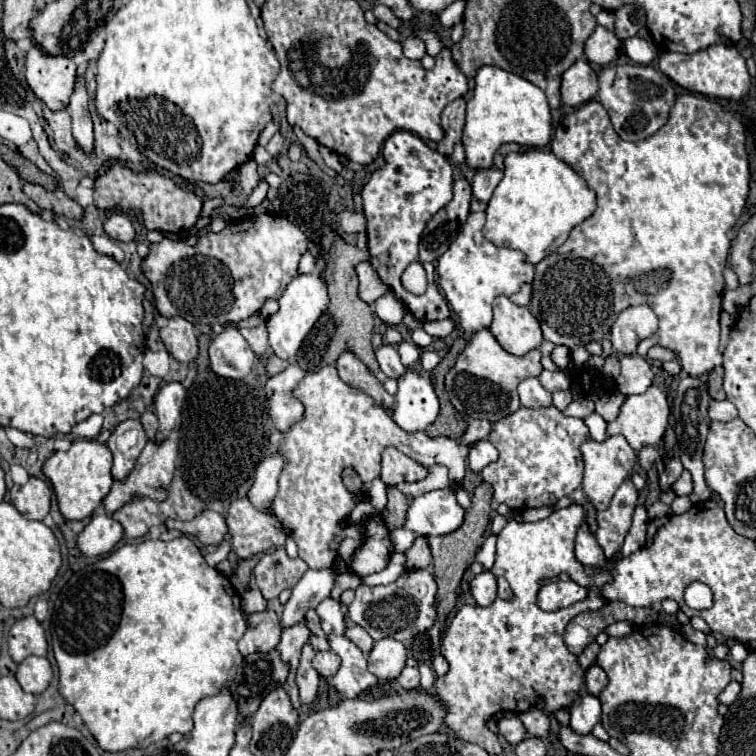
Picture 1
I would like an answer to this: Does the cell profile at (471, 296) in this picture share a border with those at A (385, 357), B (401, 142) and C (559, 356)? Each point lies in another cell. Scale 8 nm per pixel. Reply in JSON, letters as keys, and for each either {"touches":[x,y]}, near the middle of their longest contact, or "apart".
{"A":"apart","B":{"touches":[441,291]},"C":"apart"}

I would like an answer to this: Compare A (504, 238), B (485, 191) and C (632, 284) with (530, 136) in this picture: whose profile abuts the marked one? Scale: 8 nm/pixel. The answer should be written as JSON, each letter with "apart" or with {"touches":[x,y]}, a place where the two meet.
{"A":{"touches":[536,147]},"B":{"touches":[484,169]},"C":{"touches":[551,136]}}

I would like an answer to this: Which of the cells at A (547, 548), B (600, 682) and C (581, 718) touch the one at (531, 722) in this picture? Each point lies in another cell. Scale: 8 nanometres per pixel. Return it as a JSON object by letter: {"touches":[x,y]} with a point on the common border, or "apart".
{"A":{"touches":[527,709]},"B":"apart","C":"apart"}

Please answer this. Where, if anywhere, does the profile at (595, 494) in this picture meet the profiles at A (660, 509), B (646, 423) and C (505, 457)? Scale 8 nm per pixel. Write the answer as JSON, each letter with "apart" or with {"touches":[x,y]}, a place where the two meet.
{"A":"apart","B":{"touches":[626,441]},"C":{"touches":[582,459]}}

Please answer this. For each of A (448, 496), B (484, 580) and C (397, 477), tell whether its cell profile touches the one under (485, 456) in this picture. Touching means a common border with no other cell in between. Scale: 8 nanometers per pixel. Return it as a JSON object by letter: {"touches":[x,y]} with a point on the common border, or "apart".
{"A":"apart","B":"apart","C":"apart"}

